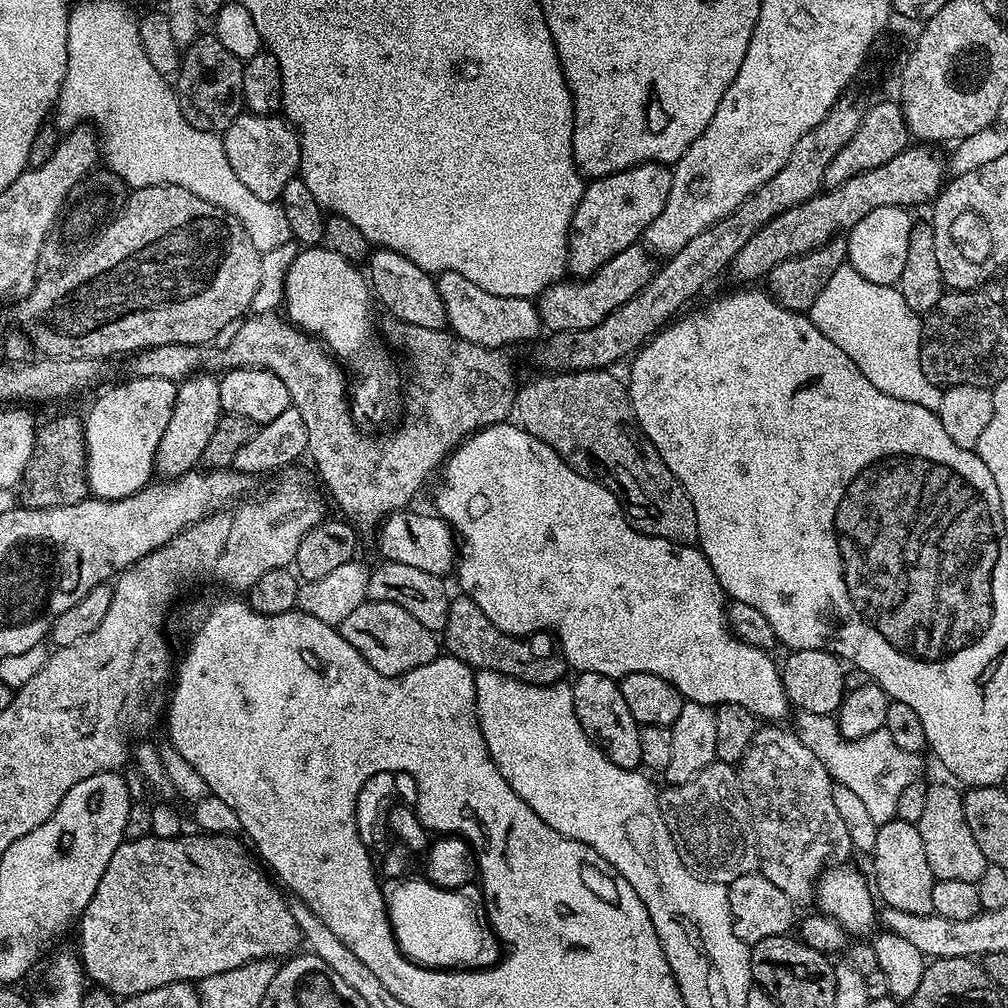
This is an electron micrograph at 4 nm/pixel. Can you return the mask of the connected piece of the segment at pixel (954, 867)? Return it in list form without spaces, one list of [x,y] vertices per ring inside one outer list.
[[[928,784],[926,794],[926,806],[922,813],[922,818],[918,825],[922,834],[922,846],[926,850],[926,862],[930,862],[930,870],[936,880],[949,880],[950,882],[970,882],[975,884],[982,878],[982,874],[987,870],[989,862],[978,848],[974,834],[971,833],[970,826],[966,820],[966,810],[963,806],[964,797],[961,789],[951,788],[948,784]]]

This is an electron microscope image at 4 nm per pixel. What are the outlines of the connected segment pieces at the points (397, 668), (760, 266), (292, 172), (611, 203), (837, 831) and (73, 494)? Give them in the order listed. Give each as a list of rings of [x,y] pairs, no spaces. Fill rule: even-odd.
[[[365,600],[362,606],[356,607],[346,618],[342,618],[338,631],[383,676],[400,676],[418,666],[426,666],[426,662],[442,652],[437,633],[426,630],[422,622],[414,618],[414,614],[402,610],[402,606],[394,602]]]
[[[909,146],[900,151],[897,156],[890,158],[890,162],[886,162],[882,166],[874,166],[874,170],[866,170],[862,174],[854,174],[854,178],[850,178],[846,182],[842,182],[837,188],[831,190],[821,190],[815,196],[811,196],[806,202],[802,202],[798,206],[788,208],[782,214],[778,214],[770,222],[766,222],[766,226],[762,226],[762,230],[758,230],[758,234],[754,234],[754,238],[750,238],[750,242],[746,242],[746,246],[742,246],[740,253],[732,259],[730,265],[731,275],[736,275],[740,282],[756,282],[756,279],[767,277],[770,270],[774,270],[774,266],[778,266],[778,262],[786,262],[788,258],[802,256],[807,252],[813,252],[816,248],[821,248],[823,244],[827,244],[837,234],[848,234],[866,217],[872,210],[879,207],[899,207],[902,209],[912,210],[915,204],[931,205],[936,197],[940,195],[945,183],[944,168],[946,172],[946,160],[935,152],[932,146]]]
[[[242,114],[224,131],[222,139],[234,174],[238,174],[246,190],[258,194],[258,198],[279,201],[286,182],[293,180],[300,171],[300,133],[283,115]]]
[[[635,164],[609,176],[595,177],[585,187],[568,231],[568,272],[576,278],[592,276],[614,254],[637,243],[650,222],[662,214],[671,185],[672,168],[667,164]]]
[[[780,726],[757,727],[754,738],[746,750],[746,754],[740,759],[738,775],[740,777],[740,789],[748,803],[748,809],[752,815],[752,825],[756,835],[756,845],[760,855],[760,866],[758,871],[786,898],[792,900],[793,905],[800,906],[813,899],[816,895],[816,882],[821,871],[837,861],[844,862],[848,855],[853,855],[854,849],[851,838],[846,832],[845,823],[834,806],[834,781],[832,776],[822,766],[822,762],[801,742],[795,731],[787,732]]]
[[[56,416],[39,425],[36,430],[34,450],[24,467],[24,476],[18,485],[18,500],[25,508],[65,508],[74,506],[77,500],[85,499],[89,495],[88,478],[88,451],[84,441],[84,421],[76,416]]]

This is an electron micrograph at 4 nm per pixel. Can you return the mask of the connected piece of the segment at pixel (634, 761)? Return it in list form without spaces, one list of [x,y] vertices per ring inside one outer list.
[[[582,672],[575,678],[577,680],[571,681],[574,710],[578,714],[582,730],[586,730],[589,738],[598,745],[602,754],[606,754],[606,758],[610,758],[610,762],[614,762],[614,766],[639,769],[642,750],[638,746],[638,734],[641,725],[636,723],[634,714],[630,714],[626,707],[619,683],[611,676],[593,672]]]

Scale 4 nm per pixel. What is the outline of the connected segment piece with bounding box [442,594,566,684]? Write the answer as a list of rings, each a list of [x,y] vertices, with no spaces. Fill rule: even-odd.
[[[460,594],[449,603],[446,626],[442,633],[442,644],[447,655],[458,658],[473,670],[485,668],[526,684],[555,684],[565,679],[566,664],[563,659],[539,660],[527,639],[519,636],[508,636],[475,604],[472,597]]]

